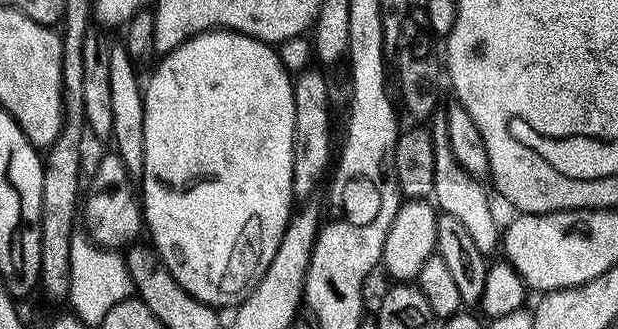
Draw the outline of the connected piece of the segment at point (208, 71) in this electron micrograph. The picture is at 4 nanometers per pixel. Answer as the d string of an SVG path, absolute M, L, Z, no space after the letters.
M204 31L198 33L196 37L190 37L188 41L183 41L166 54L162 58L163 61L151 73L151 78L146 78L145 88L143 89L143 102L145 103L145 167L141 178L141 208L143 211L143 219L145 222L146 232L151 232L149 238L150 244L153 246L156 253L165 263L165 267L173 275L173 279L177 279L177 283L189 295L193 295L201 303L212 307L220 307L219 305L231 305L230 307L238 306L240 301L245 300L253 291L253 287L261 279L261 275L265 275L265 267L269 267L269 263L273 263L273 255L277 255L277 247L283 238L283 232L287 229L287 223L291 220L293 212L293 103L295 102L295 86L293 84L292 74L285 71L285 67L281 63L278 52L268 42L259 41L255 37L246 37L243 33L233 33L230 31Z

